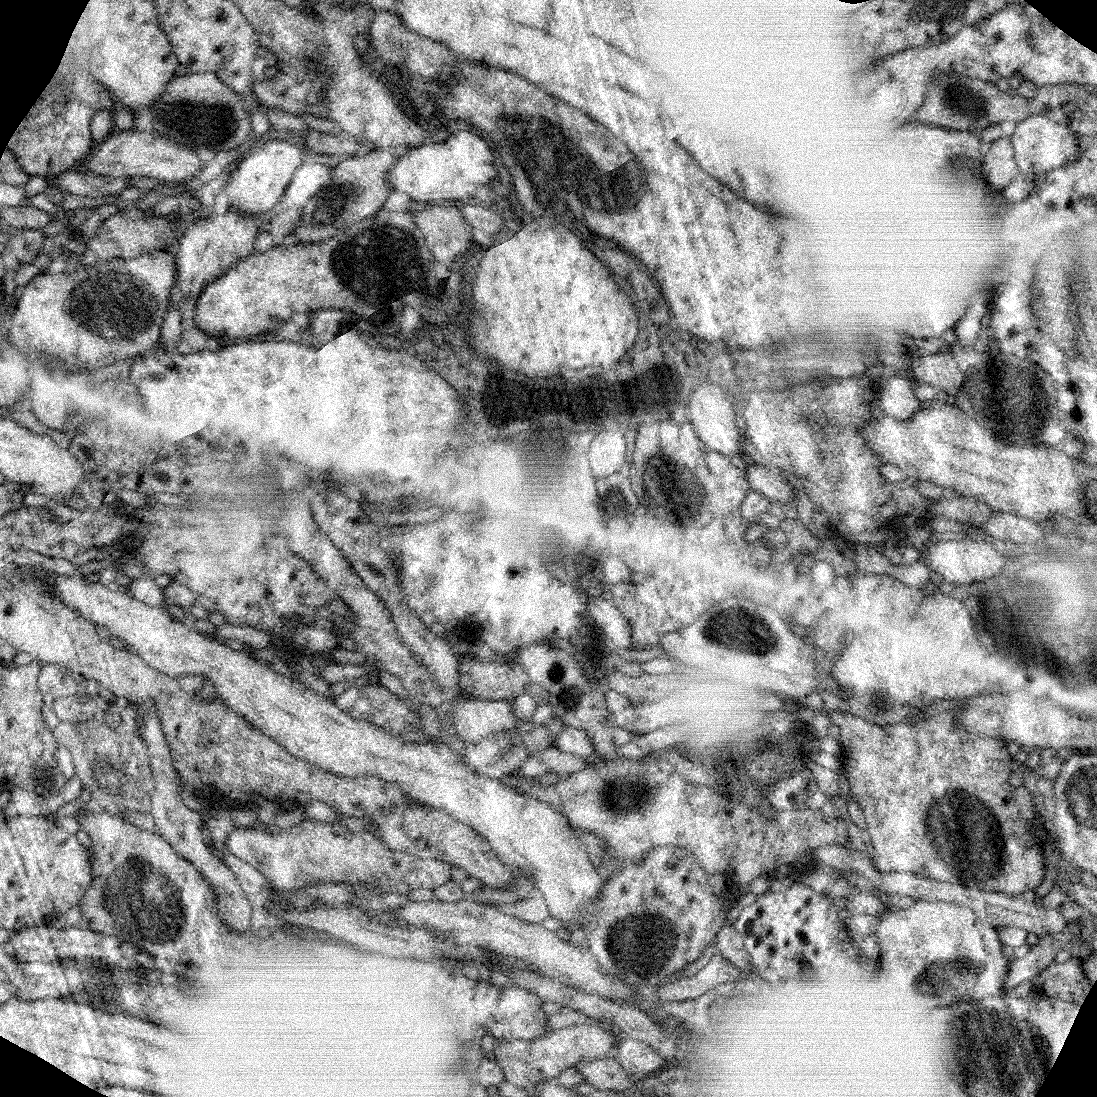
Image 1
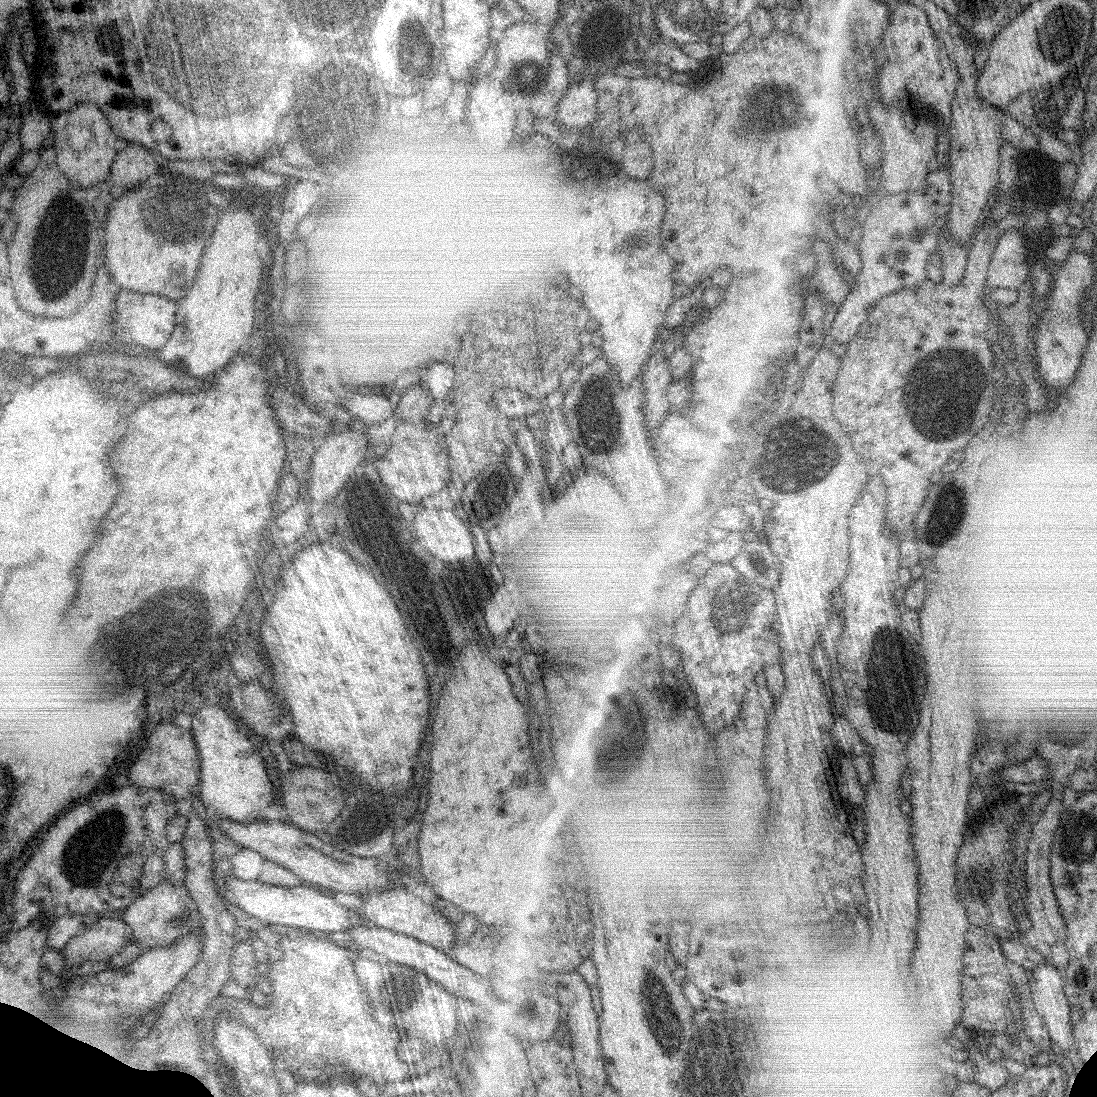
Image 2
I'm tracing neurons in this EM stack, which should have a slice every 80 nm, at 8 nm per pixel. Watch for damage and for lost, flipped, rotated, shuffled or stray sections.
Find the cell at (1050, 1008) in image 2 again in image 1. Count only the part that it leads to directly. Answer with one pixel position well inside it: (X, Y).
(49, 943)

